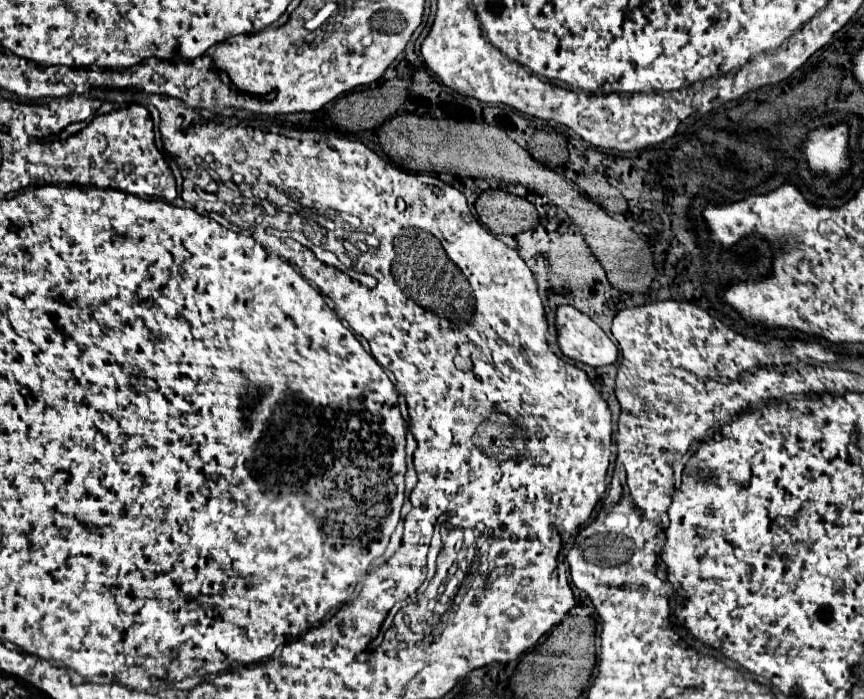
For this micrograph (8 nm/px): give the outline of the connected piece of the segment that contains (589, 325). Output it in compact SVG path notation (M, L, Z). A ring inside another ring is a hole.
M559 306L555 324L557 346L565 356L587 366L607 366L617 360L617 346L587 314Z

